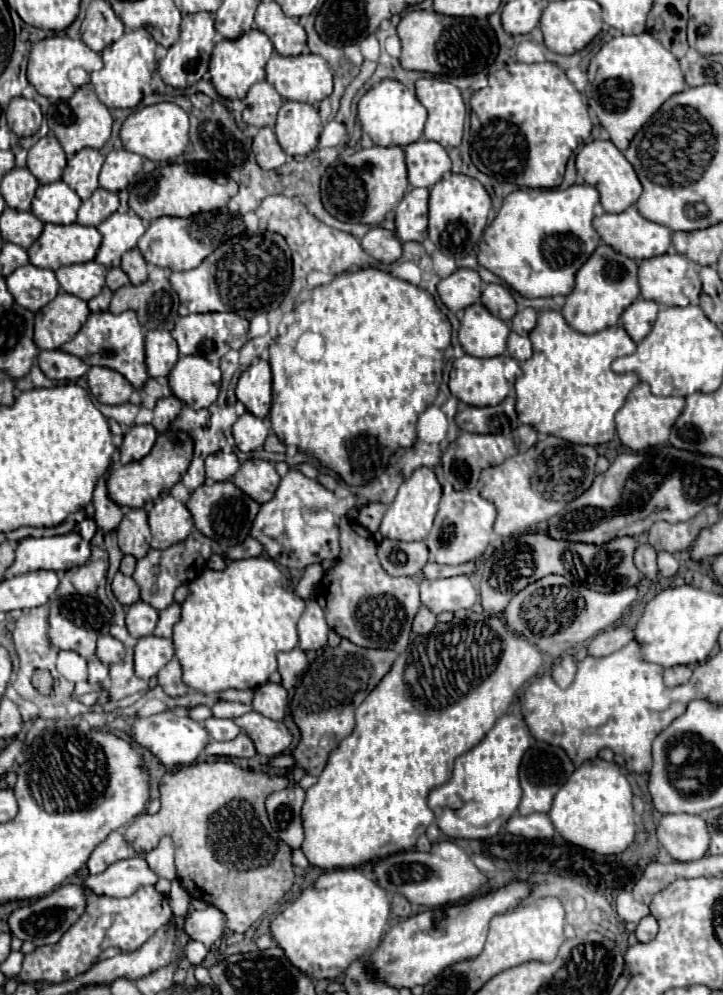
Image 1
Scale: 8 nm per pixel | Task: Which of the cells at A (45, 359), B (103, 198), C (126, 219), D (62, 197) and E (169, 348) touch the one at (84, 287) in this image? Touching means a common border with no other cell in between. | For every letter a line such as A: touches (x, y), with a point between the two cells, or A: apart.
A: apart
B: apart
C: touches (101, 263)
D: apart
E: apart

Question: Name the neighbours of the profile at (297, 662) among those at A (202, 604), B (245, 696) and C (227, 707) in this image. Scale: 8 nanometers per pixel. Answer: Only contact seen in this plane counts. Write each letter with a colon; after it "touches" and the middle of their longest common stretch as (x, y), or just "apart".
A: touches (280, 652)
B: apart
C: apart

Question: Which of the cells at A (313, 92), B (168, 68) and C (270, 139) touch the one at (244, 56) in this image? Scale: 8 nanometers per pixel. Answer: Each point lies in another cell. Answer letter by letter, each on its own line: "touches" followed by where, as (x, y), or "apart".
A: touches (266, 63)
B: touches (210, 57)
C: apart

